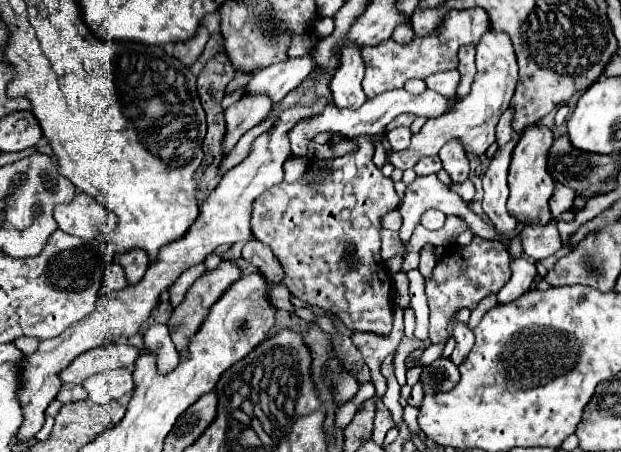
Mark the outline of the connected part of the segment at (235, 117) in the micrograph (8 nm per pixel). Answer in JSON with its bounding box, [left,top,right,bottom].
[223,97,273,153]

